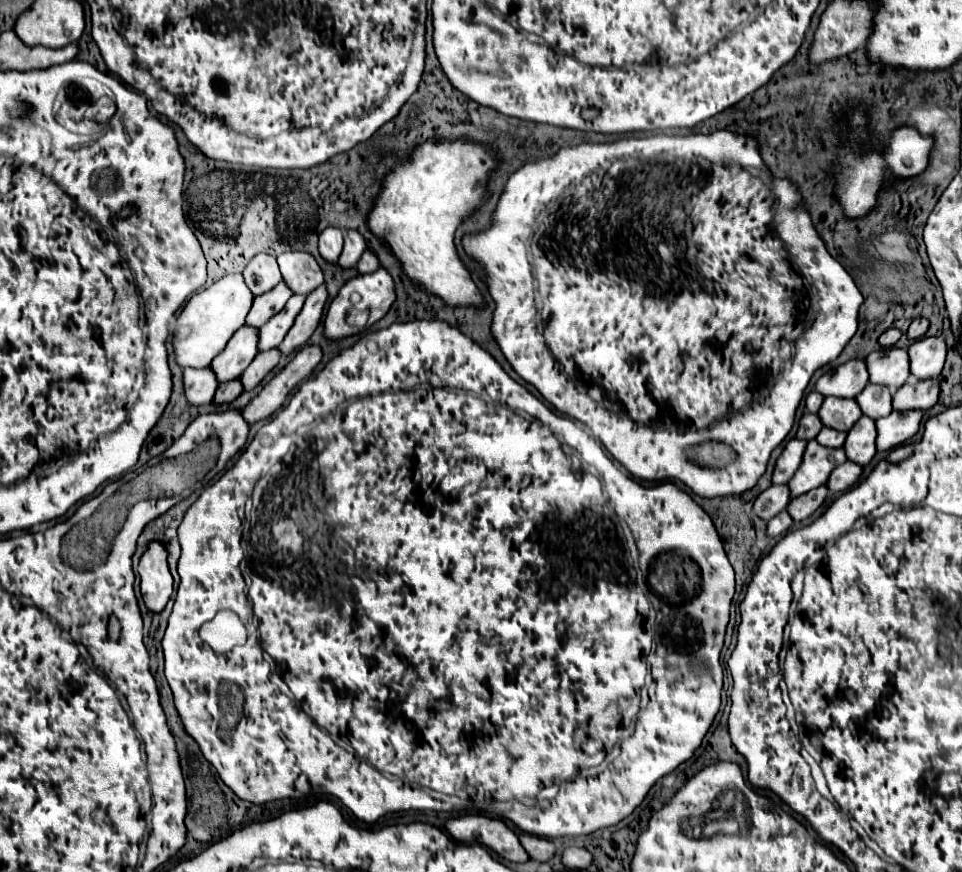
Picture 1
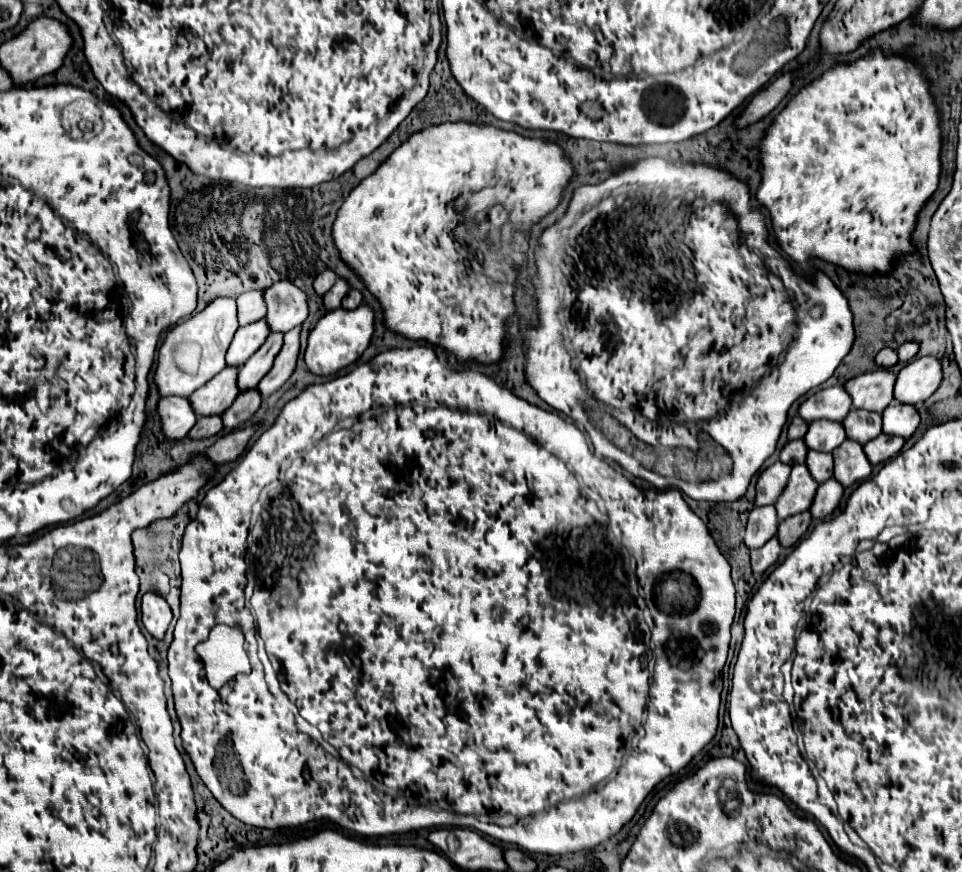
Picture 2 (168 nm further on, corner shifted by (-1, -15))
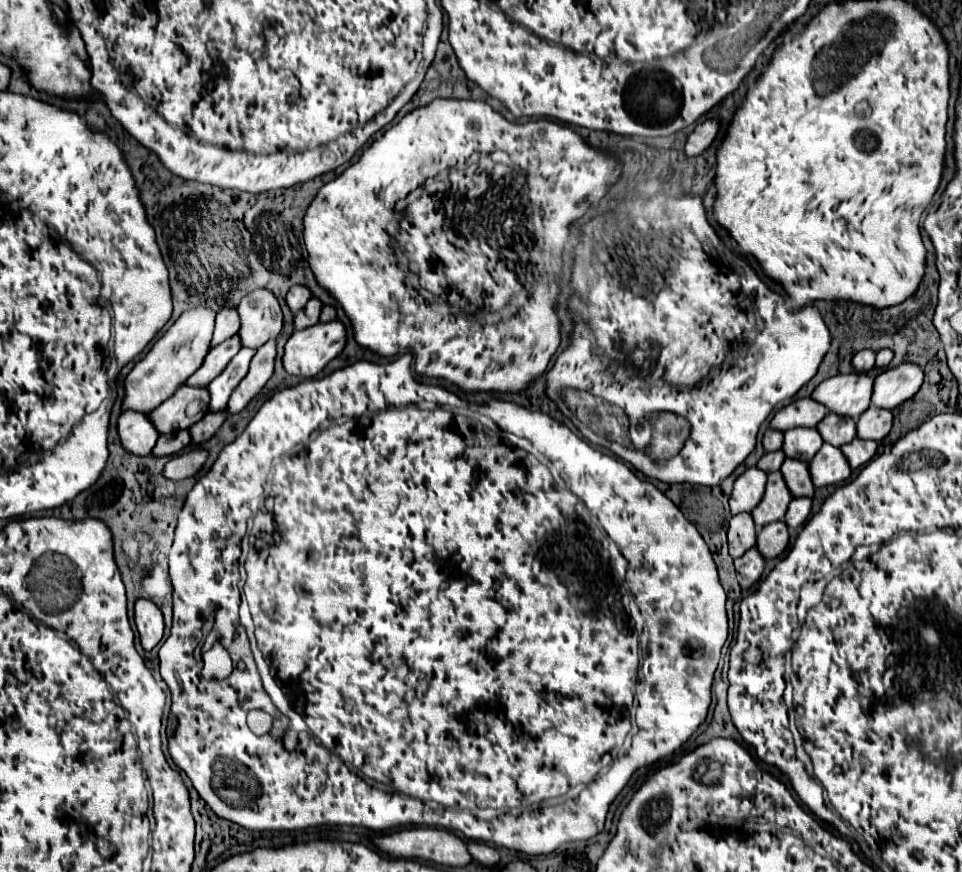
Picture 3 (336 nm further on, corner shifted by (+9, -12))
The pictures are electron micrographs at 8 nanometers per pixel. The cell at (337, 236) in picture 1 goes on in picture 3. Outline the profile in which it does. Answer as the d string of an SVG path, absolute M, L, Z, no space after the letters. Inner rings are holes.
M296 285L296 287L292 287L292 289L288 291L288 295L286 295L286 305L290 307L292 313L298 313L298 311L306 305L308 299L310 299L310 291L308 291L306 287L302 287L302 285Z

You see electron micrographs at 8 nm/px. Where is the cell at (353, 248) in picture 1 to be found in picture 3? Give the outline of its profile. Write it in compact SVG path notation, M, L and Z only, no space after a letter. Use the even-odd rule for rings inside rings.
M310 299L306 303L306 307L294 315L294 329L304 329L304 327L312 327L314 323L318 323L318 317L320 317L320 309L322 309L322 303L318 299Z

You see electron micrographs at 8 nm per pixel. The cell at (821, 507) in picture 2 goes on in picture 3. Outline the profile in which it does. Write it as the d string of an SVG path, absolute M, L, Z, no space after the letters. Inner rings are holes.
M792 499L790 505L788 505L784 523L786 523L790 529L800 527L800 525L808 519L810 509L812 509L812 501L810 501L810 499Z

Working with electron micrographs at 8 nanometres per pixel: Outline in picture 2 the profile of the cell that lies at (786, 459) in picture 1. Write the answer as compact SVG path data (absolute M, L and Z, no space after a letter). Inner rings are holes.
M776 462L760 474L758 484L756 484L756 506L774 504L778 500L780 492L784 492L784 484L788 482L790 470L792 466L784 462Z

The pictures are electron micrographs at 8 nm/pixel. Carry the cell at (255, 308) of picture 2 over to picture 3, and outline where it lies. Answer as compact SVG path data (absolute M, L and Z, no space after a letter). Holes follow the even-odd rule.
M222 307L216 315L216 325L214 325L214 337L210 341L210 347L216 347L218 343L224 343L228 337L236 335L240 327L238 321L238 311L230 307Z

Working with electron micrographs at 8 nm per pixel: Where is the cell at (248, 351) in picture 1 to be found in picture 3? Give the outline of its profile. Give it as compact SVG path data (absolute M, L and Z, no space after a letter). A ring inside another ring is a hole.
M180 387L172 397L168 397L160 407L156 407L150 413L150 419L154 421L154 427L160 435L190 429L196 421L200 421L206 415L206 407L202 407L196 415L188 415L186 409L192 401L208 403L208 391L206 389L192 389L192 387Z

